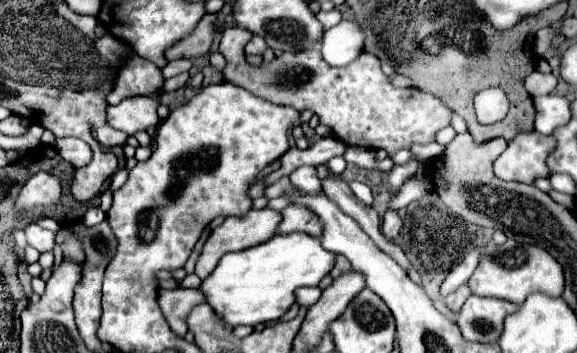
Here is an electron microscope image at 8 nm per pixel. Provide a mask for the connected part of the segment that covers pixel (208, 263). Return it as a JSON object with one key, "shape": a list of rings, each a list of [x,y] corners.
{"shape":[[[252,209],[252,211],[248,211],[248,213],[242,215],[242,217],[226,217],[224,223],[218,225],[218,227],[208,235],[208,239],[206,239],[206,243],[204,243],[204,247],[202,247],[202,253],[200,253],[198,261],[196,261],[194,273],[196,273],[200,279],[206,279],[206,277],[214,271],[214,267],[218,265],[218,261],[220,261],[220,257],[222,257],[224,253],[250,249],[250,247],[254,247],[254,245],[260,245],[262,241],[268,241],[268,239],[276,233],[276,227],[278,227],[280,219],[282,219],[280,213],[278,213],[278,211],[272,211],[272,209],[260,209],[260,211]]]}

